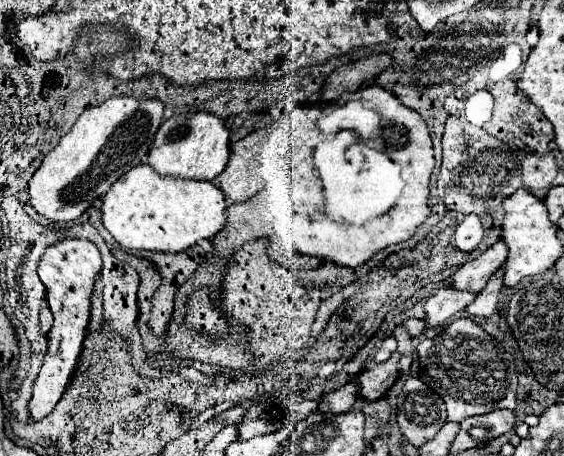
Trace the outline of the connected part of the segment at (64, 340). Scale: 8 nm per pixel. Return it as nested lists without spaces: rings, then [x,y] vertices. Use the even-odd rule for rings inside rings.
[[[63,239],[47,247],[43,253],[37,273],[47,287],[47,303],[53,313],[53,327],[47,333],[49,349],[45,355],[45,363],[39,371],[39,377],[33,387],[33,397],[29,401],[29,411],[35,421],[47,417],[57,401],[61,399],[65,387],[69,385],[73,371],[79,361],[81,345],[85,339],[85,331],[91,319],[91,299],[95,291],[95,281],[99,279],[101,271],[101,255],[97,247],[87,239]]]

